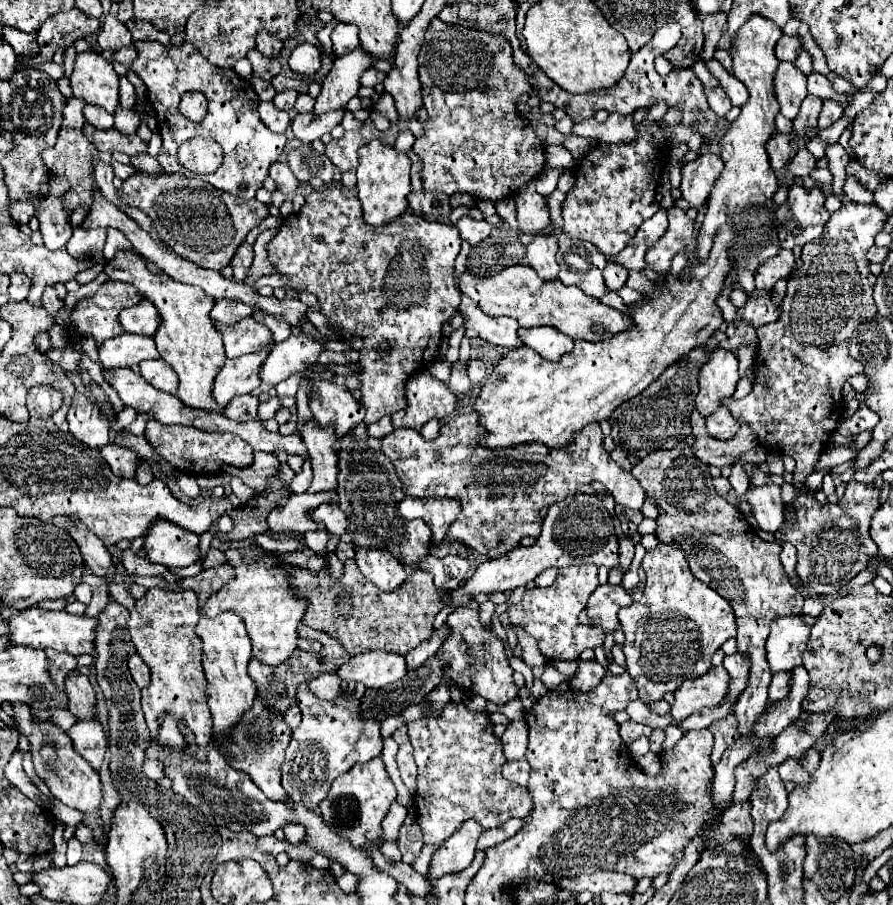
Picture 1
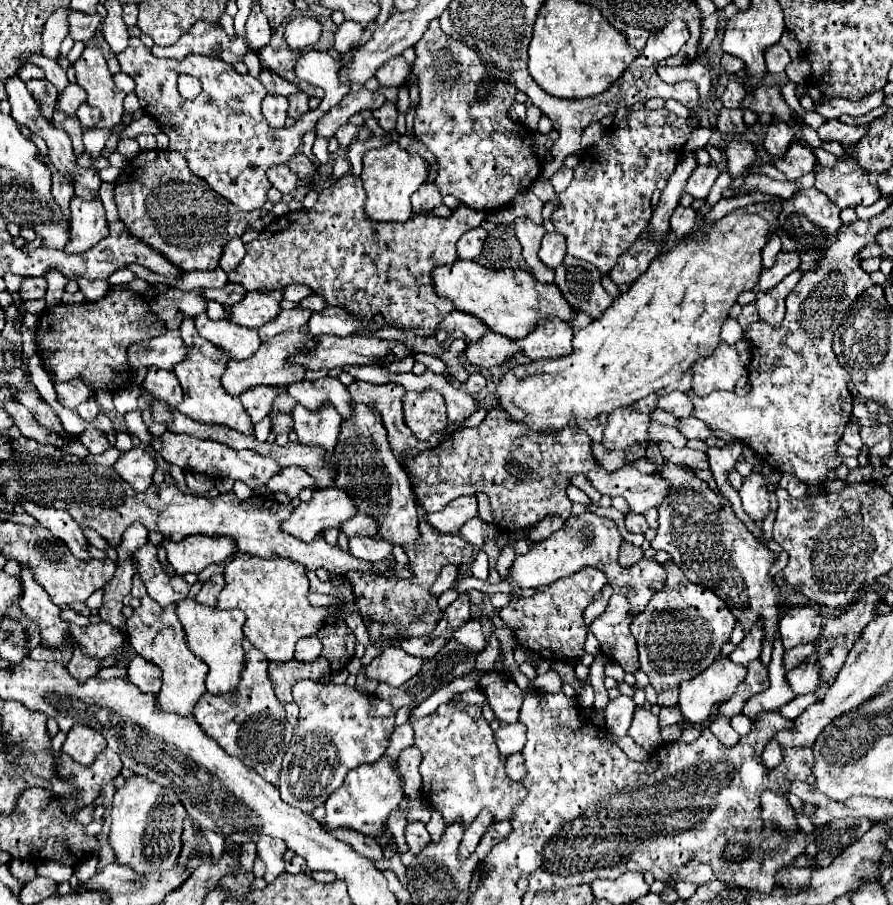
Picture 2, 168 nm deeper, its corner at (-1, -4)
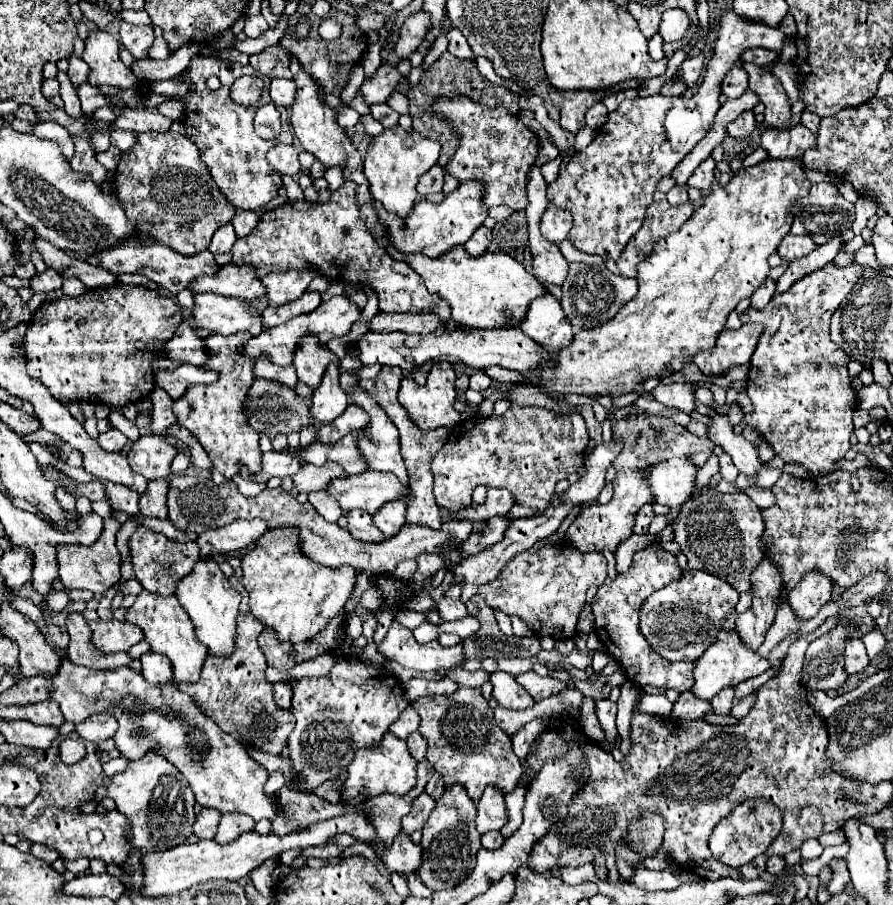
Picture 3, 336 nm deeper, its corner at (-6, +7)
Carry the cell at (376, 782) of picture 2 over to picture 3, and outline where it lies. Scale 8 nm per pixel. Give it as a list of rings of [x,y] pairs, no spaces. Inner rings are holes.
[[[385,732],[383,740],[375,748],[363,748],[355,754],[355,760],[349,764],[349,776],[343,784],[343,796],[353,800],[357,796],[375,798],[379,794],[399,794],[405,796],[415,786],[415,766],[417,760],[407,752],[405,740],[397,738],[393,732]]]

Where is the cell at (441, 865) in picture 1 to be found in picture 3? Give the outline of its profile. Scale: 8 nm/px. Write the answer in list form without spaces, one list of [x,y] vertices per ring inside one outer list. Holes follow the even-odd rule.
[[[487,786],[483,796],[477,802],[477,830],[479,834],[491,832],[491,830],[501,830],[509,816],[507,816],[507,806],[505,806],[505,794],[499,788]]]

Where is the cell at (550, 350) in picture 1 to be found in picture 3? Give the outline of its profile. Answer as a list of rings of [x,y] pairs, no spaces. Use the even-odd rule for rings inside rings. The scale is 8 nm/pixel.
[[[553,294],[535,298],[529,304],[527,316],[519,324],[519,328],[527,332],[527,336],[531,336],[537,344],[549,350],[567,348],[567,344],[571,344],[573,340],[573,328],[571,324],[567,324],[561,302]]]

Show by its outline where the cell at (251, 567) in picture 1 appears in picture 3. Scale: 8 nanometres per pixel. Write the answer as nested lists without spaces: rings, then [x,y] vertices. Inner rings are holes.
[[[275,528],[267,532],[267,536],[263,536],[263,540],[259,540],[259,544],[255,544],[255,548],[251,548],[245,554],[241,568],[243,568],[243,586],[251,598],[251,612],[259,620],[263,620],[265,628],[273,628],[279,640],[285,642],[305,642],[311,636],[315,636],[315,632],[323,630],[327,622],[343,610],[355,586],[355,574],[357,574],[357,570],[351,566],[327,568],[323,564],[309,560],[301,550],[297,528]]]

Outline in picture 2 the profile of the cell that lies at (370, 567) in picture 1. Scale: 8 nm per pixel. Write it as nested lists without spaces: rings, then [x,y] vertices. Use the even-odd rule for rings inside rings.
[[[352,537],[350,539],[350,553],[362,561],[372,561],[372,563],[388,561],[390,567],[394,567],[394,563],[396,563],[390,543],[382,543],[380,539],[374,541],[370,537]]]

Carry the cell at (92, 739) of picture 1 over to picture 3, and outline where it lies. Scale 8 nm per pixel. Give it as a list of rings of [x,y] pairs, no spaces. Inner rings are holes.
[[[111,712],[91,716],[77,724],[77,734],[89,742],[103,742],[107,738],[113,738],[115,730],[117,730],[117,720],[115,716],[111,716]]]

